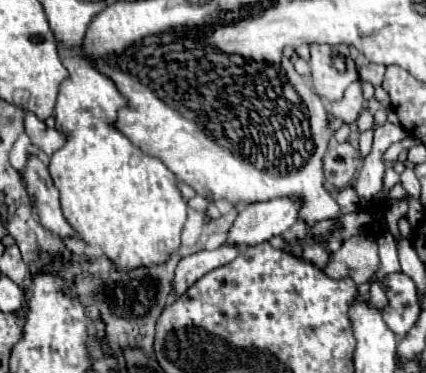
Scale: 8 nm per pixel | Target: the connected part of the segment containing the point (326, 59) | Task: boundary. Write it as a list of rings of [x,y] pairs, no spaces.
[[[310,45],[310,55],[314,91],[328,101],[342,99],[346,87],[356,79],[356,71],[338,71],[330,45]]]

